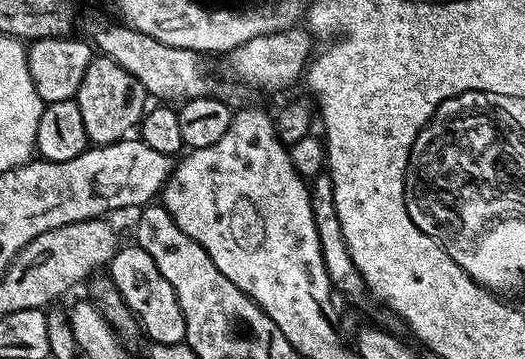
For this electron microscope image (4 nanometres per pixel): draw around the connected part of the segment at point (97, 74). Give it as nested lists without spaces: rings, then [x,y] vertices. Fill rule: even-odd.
[[[103,55],[93,56],[82,78],[82,87],[78,87],[74,99],[78,103],[78,111],[82,111],[82,123],[86,126],[86,135],[93,146],[125,140],[131,134],[128,132],[131,129],[133,132],[139,126],[150,101],[142,83],[138,83],[138,79],[130,75],[126,67],[120,67],[114,63],[114,59]]]

